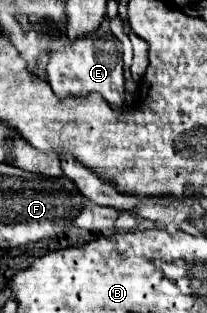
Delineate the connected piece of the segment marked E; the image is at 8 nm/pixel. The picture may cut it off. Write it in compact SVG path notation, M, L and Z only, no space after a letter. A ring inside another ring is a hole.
M50 30L50 36L52 36L50 44L52 58L46 72L56 96L68 98L68 96L100 94L114 112L122 114L128 110L124 76L122 76L122 44L114 36L98 32L94 38L88 36L88 40L82 40L80 44L68 44L54 30Z

